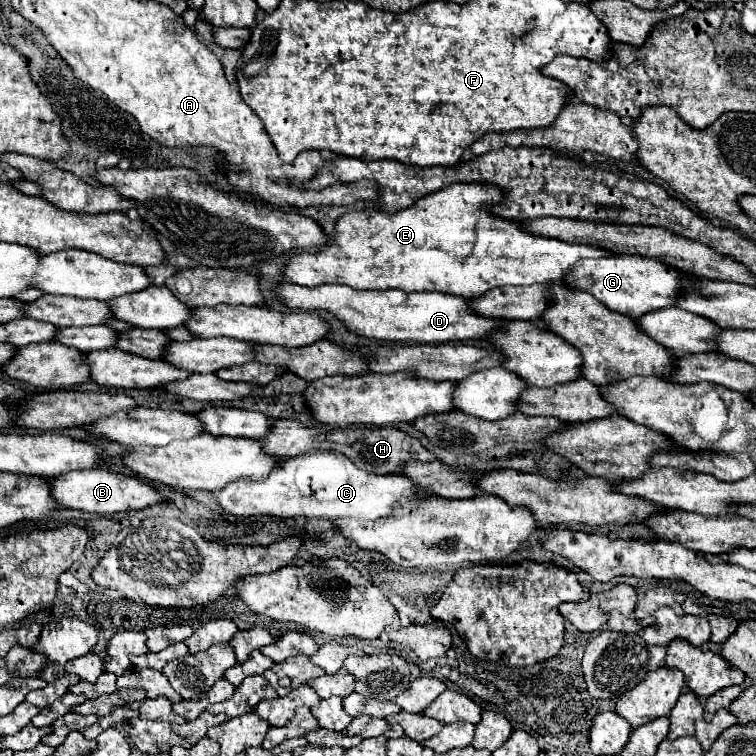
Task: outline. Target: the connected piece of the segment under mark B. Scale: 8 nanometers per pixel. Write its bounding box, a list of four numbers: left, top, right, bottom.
[47,469,163,513]

